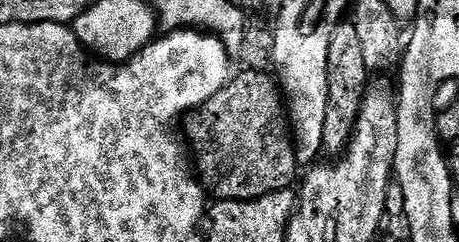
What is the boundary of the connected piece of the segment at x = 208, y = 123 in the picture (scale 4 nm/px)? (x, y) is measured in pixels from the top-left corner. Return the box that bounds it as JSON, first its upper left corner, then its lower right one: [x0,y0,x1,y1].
[181,69,301,201]

